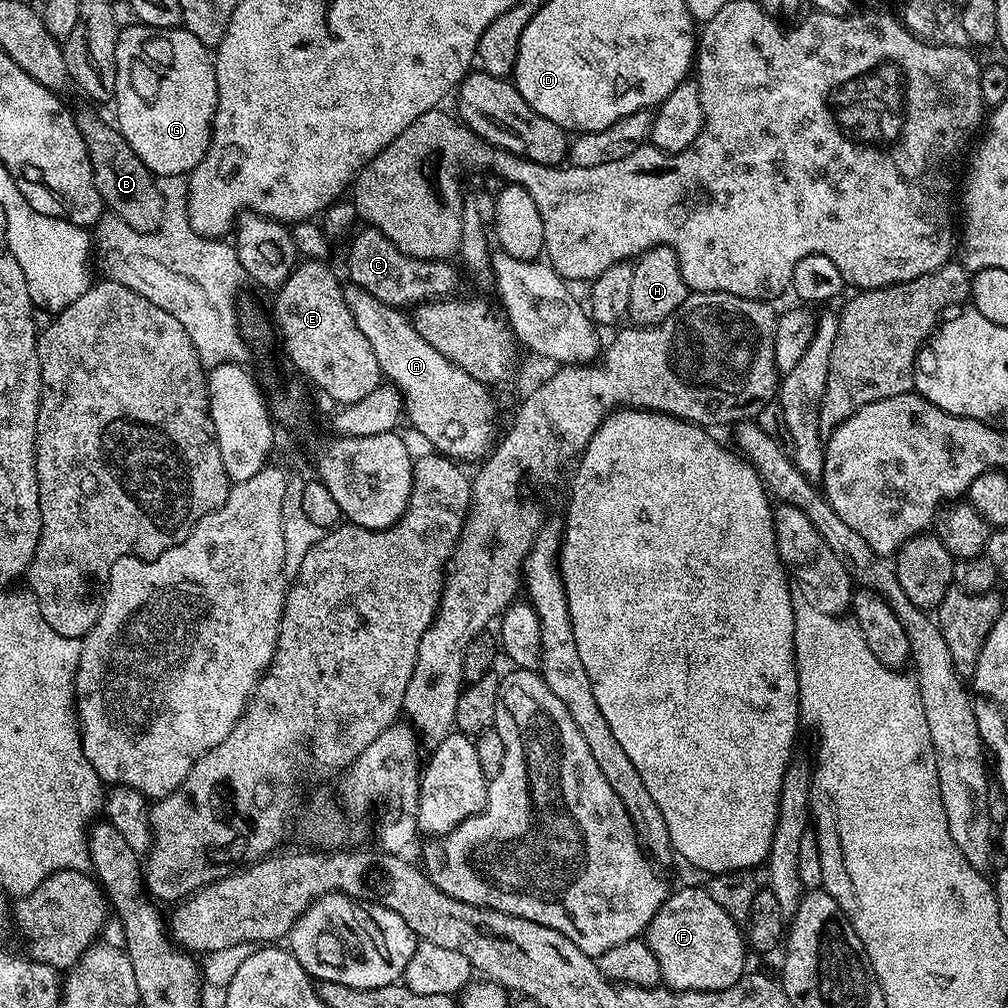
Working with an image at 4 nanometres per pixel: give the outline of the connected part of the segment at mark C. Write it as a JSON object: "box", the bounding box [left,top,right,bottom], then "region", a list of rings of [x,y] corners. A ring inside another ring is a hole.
{"box":[347,226,461,310],"region":[[[364,226],[361,229],[348,248],[347,279],[366,290],[366,294],[372,294],[378,298],[378,302],[384,302],[392,308],[404,310],[407,304],[419,306],[425,301],[448,298],[455,293],[452,291],[459,286],[461,276],[455,263],[452,265],[448,260],[419,260],[407,256],[377,228]]]}

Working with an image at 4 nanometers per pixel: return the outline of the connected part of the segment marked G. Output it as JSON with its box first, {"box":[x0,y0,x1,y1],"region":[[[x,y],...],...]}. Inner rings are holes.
{"box":[114,22,216,177],"region":[[[137,22],[119,29],[116,38],[116,117],[114,123],[122,138],[138,154],[153,176],[187,177],[202,162],[212,137],[212,119],[216,113],[216,65],[213,53],[182,26],[161,30]]]}

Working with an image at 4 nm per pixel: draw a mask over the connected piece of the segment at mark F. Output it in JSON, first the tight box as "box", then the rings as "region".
{"box":[646,887,746,992],"region":[[[703,887],[675,889],[648,923],[646,939],[658,958],[661,981],[674,992],[726,990],[746,975],[745,933]]]}

